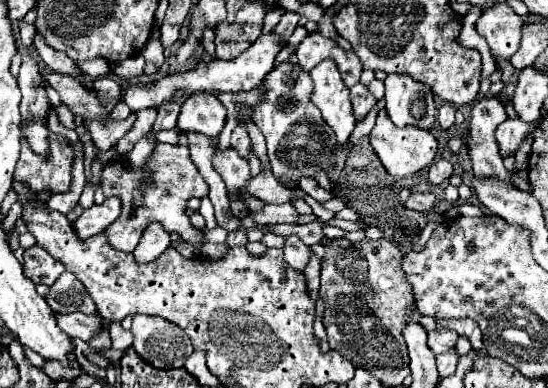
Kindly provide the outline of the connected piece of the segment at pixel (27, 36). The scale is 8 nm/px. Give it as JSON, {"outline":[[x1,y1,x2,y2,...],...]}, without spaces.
{"outline":[[19,21,19,39,21,39,21,43,23,43,27,49,31,49,31,51,33,51,33,37,35,37,35,27]]}

